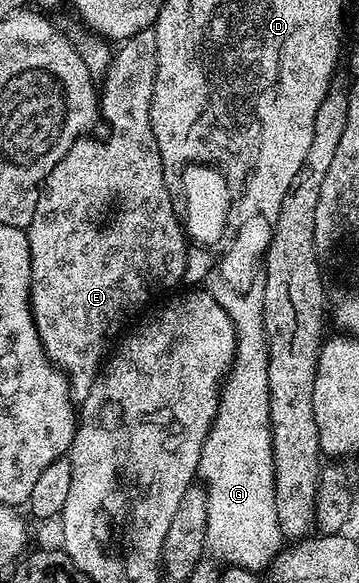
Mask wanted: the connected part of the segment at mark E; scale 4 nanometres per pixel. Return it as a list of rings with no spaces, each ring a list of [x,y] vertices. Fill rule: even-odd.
[[[155,27],[134,34],[115,49],[108,72],[103,76],[102,87],[98,92],[100,115],[103,123],[108,123],[108,137],[105,140],[95,140],[95,135],[92,134],[81,136],[74,142],[74,146],[70,146],[70,150],[66,150],[62,162],[58,162],[58,166],[54,166],[54,170],[50,170],[50,174],[44,179],[40,197],[34,206],[34,218],[26,229],[30,242],[30,262],[32,263],[32,317],[36,323],[44,352],[48,359],[68,377],[69,389],[73,397],[80,402],[83,402],[90,394],[90,386],[94,386],[96,374],[105,363],[106,353],[109,351],[110,345],[121,335],[120,327],[151,298],[152,292],[164,292],[167,288],[174,287],[176,283],[180,284],[184,279],[184,271],[186,270],[190,244],[186,239],[177,205],[176,208],[172,205],[172,192],[168,189],[171,188],[170,182],[164,177],[164,167],[158,150],[158,142],[154,142],[154,130],[150,126],[152,91],[156,85],[157,54],[158,38]]]

